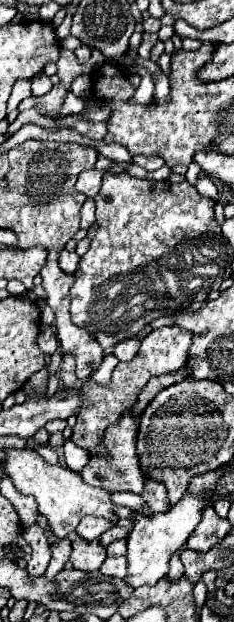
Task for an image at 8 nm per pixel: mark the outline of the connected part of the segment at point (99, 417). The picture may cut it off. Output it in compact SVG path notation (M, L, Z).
M162 326L158 330L152 330L144 340L142 340L142 346L136 354L134 360L130 362L120 362L114 372L112 372L112 380L110 384L106 386L98 386L96 382L92 380L86 380L82 384L82 392L84 392L84 402L82 402L82 408L78 412L78 424L74 426L72 430L72 440L88 450L90 454L98 452L100 450L100 444L98 440L102 438L104 430L108 424L116 422L126 410L130 410L136 402L136 396L140 392L140 388L152 378L152 376L158 376L158 374L166 374L166 372L172 372L172 370L178 370L182 368L182 364L186 362L186 352L190 350L190 330L184 330L184 328L178 328L178 326Z

